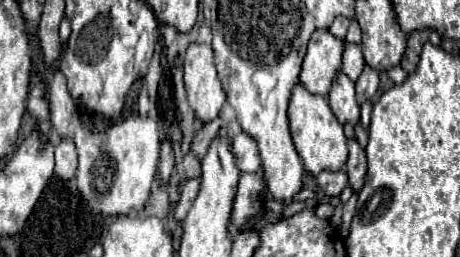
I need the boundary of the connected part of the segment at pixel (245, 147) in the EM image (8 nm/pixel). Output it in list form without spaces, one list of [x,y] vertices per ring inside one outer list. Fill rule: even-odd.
[[[239,133],[233,139],[233,153],[237,155],[237,167],[239,167],[239,171],[257,173],[261,169],[259,149],[257,149],[257,143],[255,143],[255,139],[251,135]]]

